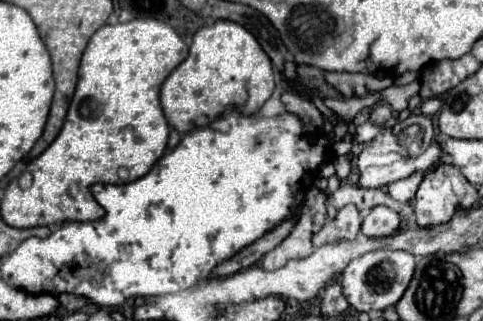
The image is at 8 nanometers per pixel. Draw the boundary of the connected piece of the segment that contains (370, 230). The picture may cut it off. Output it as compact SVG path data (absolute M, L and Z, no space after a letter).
M373 207L369 211L369 215L363 217L361 223L361 233L367 237L385 237L385 235L393 235L393 231L397 231L399 227L399 215L389 209L389 207Z

